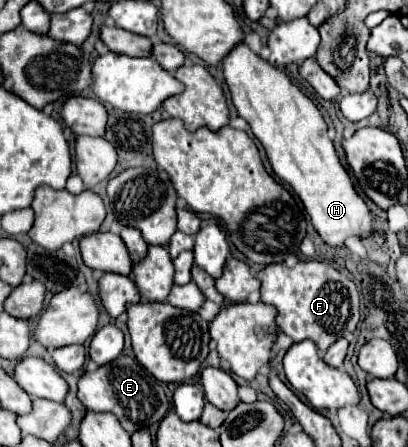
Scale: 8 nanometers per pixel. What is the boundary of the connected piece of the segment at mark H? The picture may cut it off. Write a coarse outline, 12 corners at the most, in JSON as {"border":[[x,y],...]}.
{"border":[[244,41],[222,59],[238,115],[324,243],[370,209],[318,107]]}

